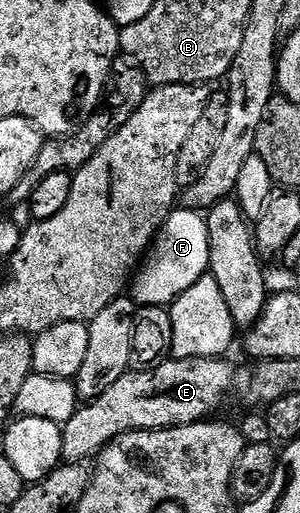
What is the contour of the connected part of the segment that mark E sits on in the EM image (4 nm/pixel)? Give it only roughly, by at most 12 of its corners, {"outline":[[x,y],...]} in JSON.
{"outline":[[229,359],[126,372],[62,425],[62,458],[125,432],[205,421],[234,388]]}

